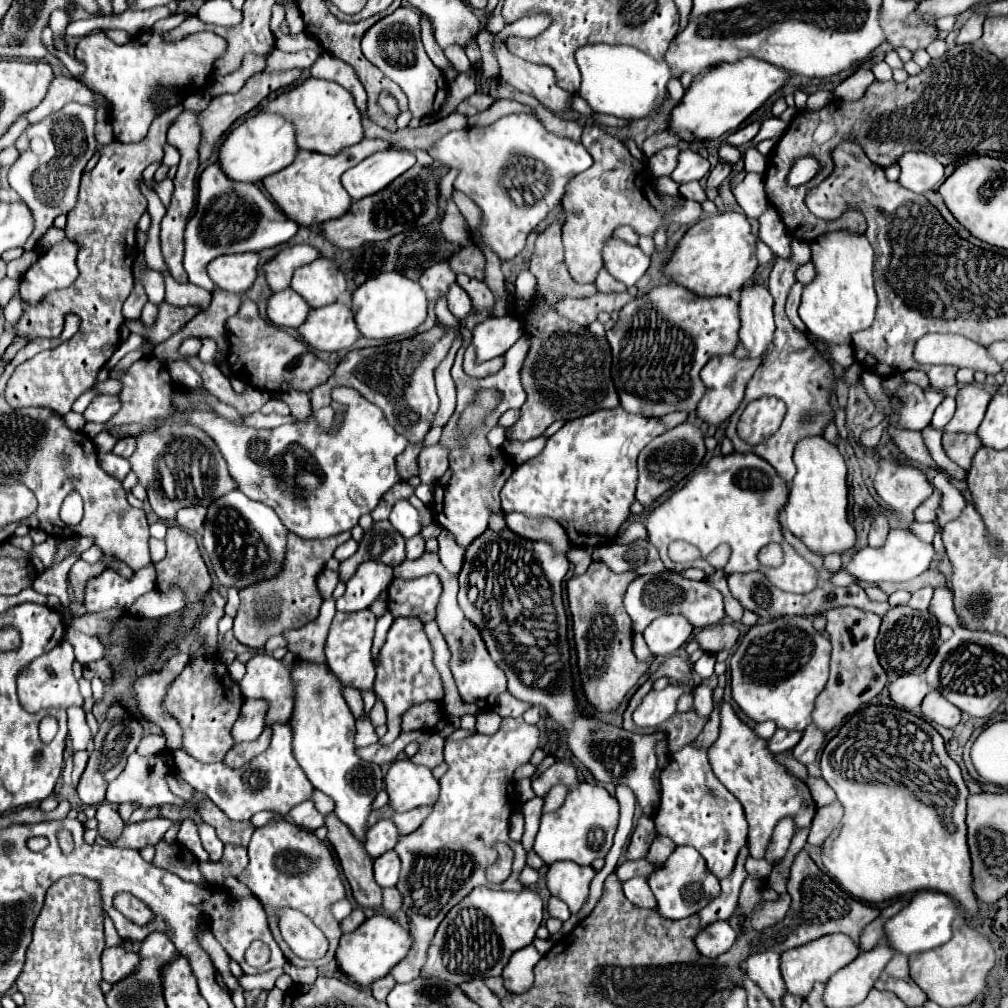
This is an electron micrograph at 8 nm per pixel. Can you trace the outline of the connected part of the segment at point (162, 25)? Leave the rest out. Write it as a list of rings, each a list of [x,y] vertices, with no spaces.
[[[174,13],[165,19],[157,21],[153,25],[152,31],[159,33],[170,31],[179,26],[179,24],[181,24],[181,22],[183,22],[183,20],[185,20],[187,17],[189,17],[187,13],[181,13],[181,14]]]

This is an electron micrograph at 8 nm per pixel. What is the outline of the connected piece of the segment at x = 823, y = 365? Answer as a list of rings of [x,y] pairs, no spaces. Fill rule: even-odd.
[[[793,240],[791,244],[791,260],[783,260],[777,258],[773,270],[771,270],[771,278],[769,278],[769,290],[775,298],[775,340],[773,340],[773,352],[769,352],[761,366],[757,368],[757,372],[753,374],[751,382],[747,384],[745,390],[745,398],[741,402],[741,406],[735,410],[735,414],[729,418],[727,424],[727,438],[733,442],[735,452],[755,452],[761,458],[765,458],[785,480],[791,480],[795,476],[795,468],[793,468],[793,448],[795,444],[803,438],[803,436],[813,436],[813,434],[823,434],[823,428],[827,424],[827,420],[833,418],[833,410],[829,406],[829,390],[835,386],[833,380],[833,372],[831,366],[827,364],[827,360],[823,360],[823,356],[815,350],[815,346],[809,342],[809,338],[801,332],[797,332],[787,314],[785,314],[785,300],[787,294],[791,290],[791,286],[795,284],[795,270],[799,264],[807,264],[811,260],[811,250],[807,246],[807,242],[797,242]],[[761,396],[777,396],[785,402],[787,406],[787,416],[781,424],[781,428],[775,432],[773,438],[761,442],[759,446],[749,446],[747,442],[739,440],[737,436],[737,420],[743,412],[743,408],[751,402],[757,400]]]

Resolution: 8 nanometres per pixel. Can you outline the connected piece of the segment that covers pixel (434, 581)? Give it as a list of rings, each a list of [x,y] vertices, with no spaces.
[[[437,574],[411,580],[395,578],[387,594],[393,616],[415,616],[425,624],[435,618],[435,608],[443,594],[443,586]]]

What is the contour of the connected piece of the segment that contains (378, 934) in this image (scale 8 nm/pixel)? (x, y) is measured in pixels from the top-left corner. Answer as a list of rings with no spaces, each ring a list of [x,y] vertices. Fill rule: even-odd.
[[[375,914],[369,920],[365,920],[357,930],[345,932],[339,940],[335,960],[339,964],[339,970],[355,984],[359,986],[371,986],[375,980],[387,976],[391,968],[405,958],[413,944],[411,934],[393,918],[385,914]]]

